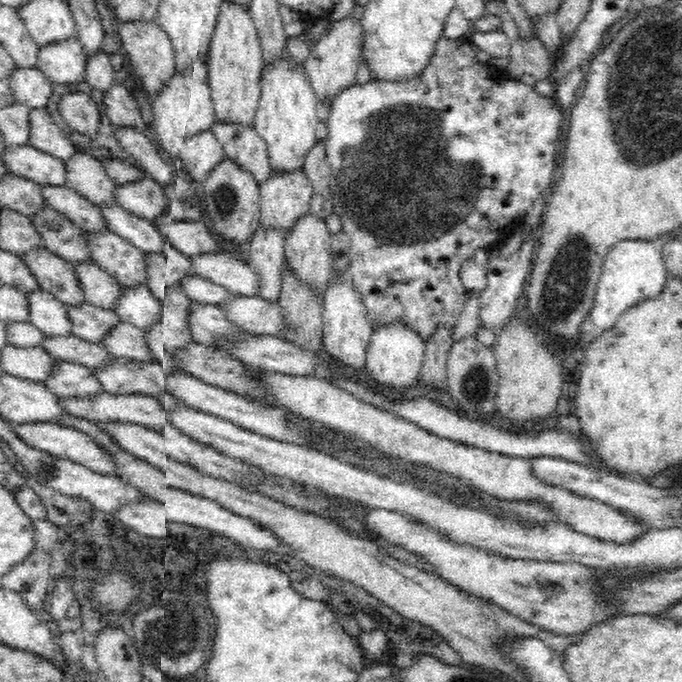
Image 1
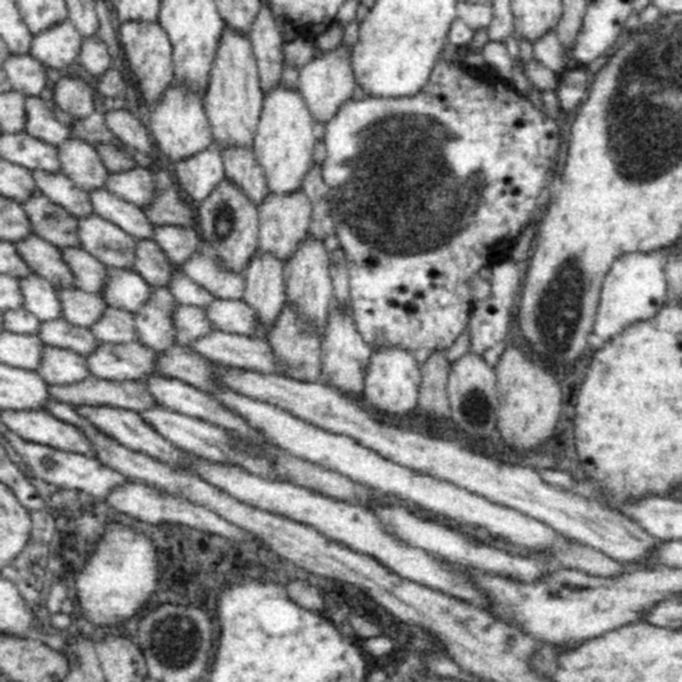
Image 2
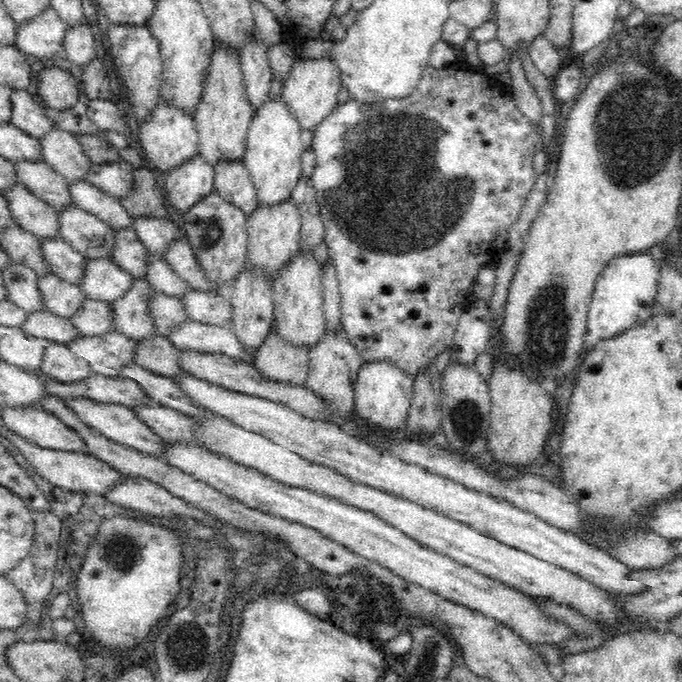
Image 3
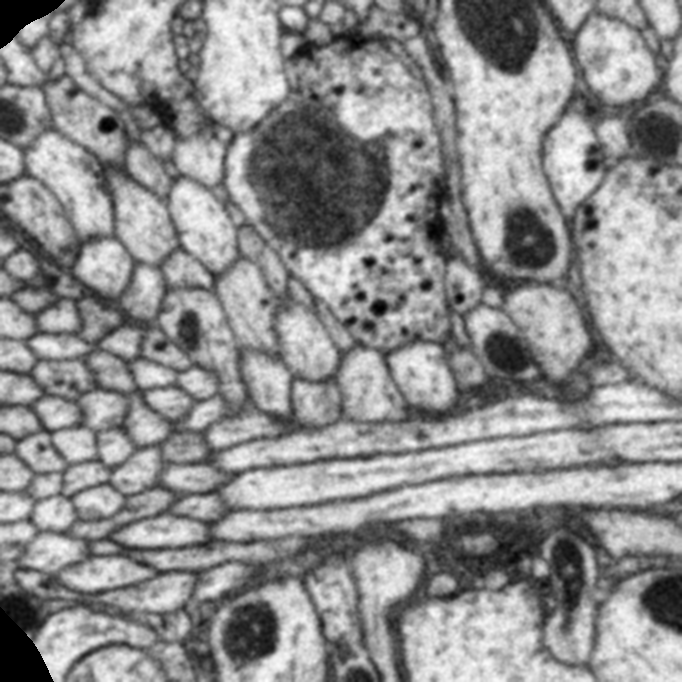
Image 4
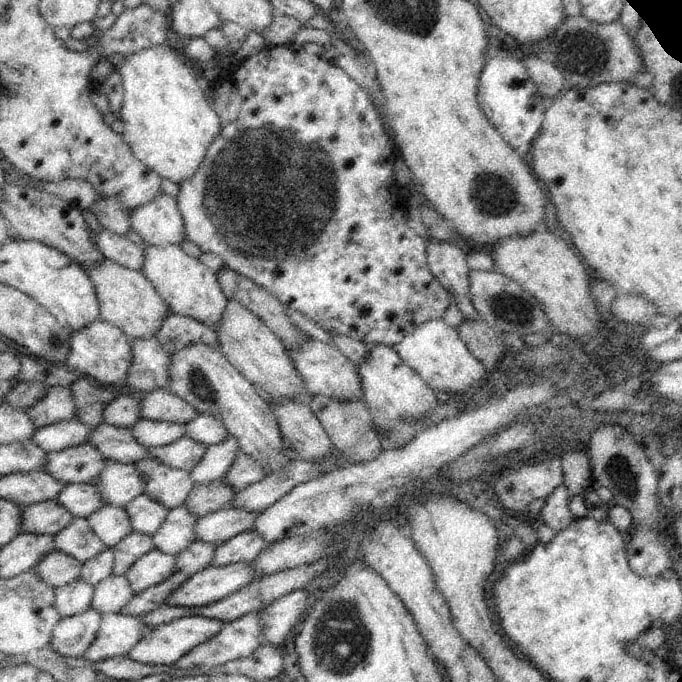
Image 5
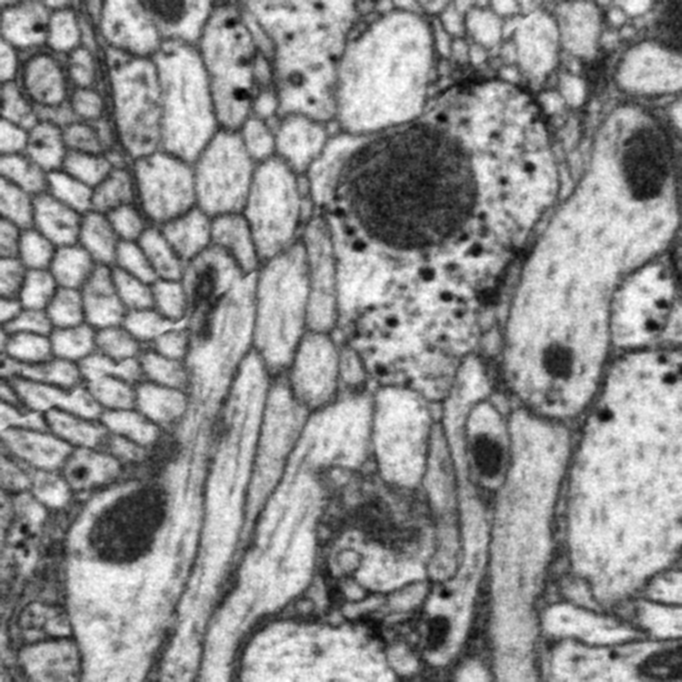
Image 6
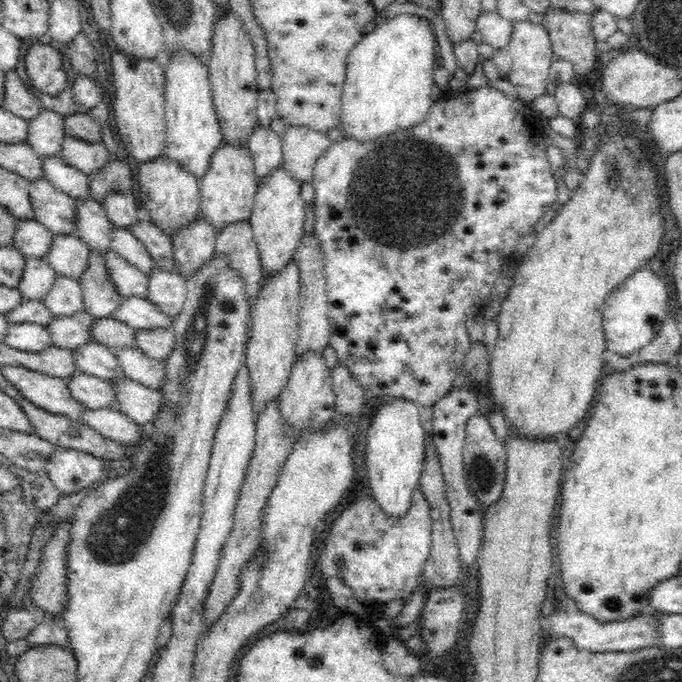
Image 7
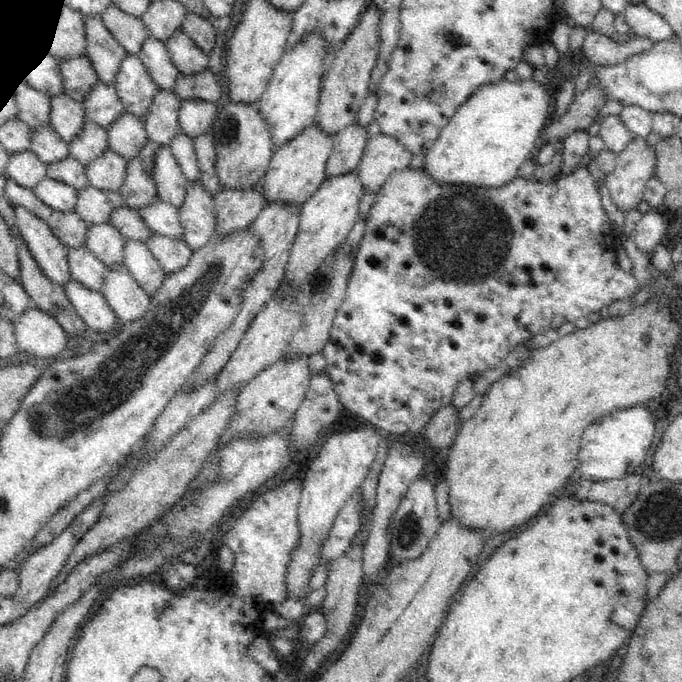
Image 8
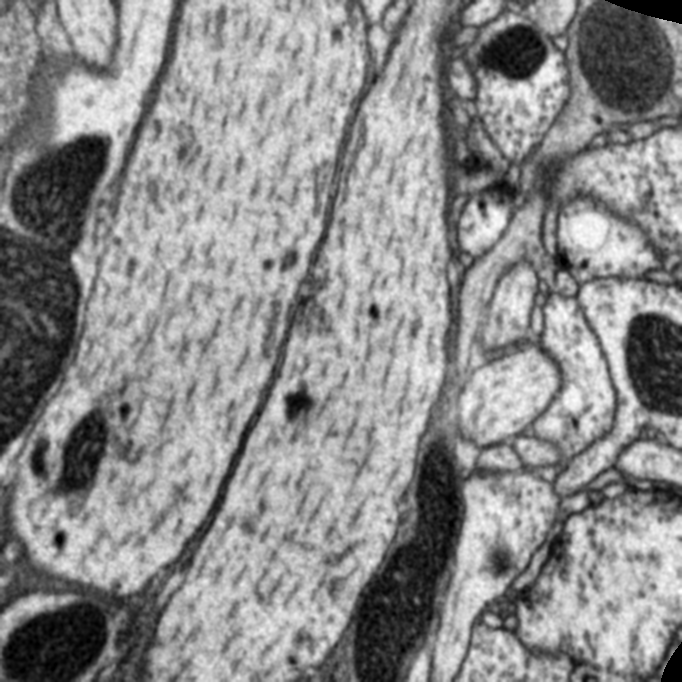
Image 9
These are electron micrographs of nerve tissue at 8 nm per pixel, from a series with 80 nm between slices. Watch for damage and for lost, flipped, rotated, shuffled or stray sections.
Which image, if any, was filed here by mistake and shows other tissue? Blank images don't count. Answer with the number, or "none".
9

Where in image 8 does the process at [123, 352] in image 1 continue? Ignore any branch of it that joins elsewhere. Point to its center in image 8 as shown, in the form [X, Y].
[107, 171]

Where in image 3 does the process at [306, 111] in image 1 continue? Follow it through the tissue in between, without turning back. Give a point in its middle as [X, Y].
[273, 148]

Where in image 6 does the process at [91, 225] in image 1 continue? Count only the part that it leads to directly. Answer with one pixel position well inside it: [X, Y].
[18, 167]

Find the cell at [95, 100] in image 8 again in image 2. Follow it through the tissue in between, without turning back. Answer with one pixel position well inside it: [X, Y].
[87, 272]

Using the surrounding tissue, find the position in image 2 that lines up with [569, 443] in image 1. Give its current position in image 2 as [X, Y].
[568, 451]

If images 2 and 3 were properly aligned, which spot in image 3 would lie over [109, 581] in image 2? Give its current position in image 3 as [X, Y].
[119, 584]

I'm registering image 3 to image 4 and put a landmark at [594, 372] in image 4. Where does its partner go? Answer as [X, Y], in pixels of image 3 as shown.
[532, 495]

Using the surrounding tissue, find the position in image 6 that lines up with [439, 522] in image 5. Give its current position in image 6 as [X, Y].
[277, 529]

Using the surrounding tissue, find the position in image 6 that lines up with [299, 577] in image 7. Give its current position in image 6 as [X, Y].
[306, 572]

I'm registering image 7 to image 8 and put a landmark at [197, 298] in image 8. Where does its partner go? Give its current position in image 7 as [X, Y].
[193, 365]

